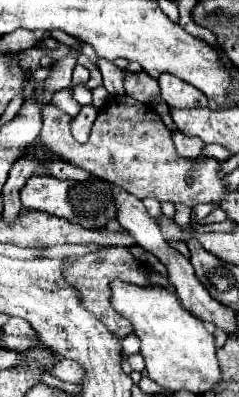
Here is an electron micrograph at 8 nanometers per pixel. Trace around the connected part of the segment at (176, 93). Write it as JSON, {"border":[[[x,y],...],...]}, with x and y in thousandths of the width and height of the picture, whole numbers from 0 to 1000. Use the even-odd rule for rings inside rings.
{"border":[[[703,181],[669,186],[661,207],[669,207],[669,237],[703,257],[703,267],[728,267],[728,272],[870,267],[870,247],[854,242],[854,232],[837,232],[828,222],[795,217],[770,202],[745,202]]]}

